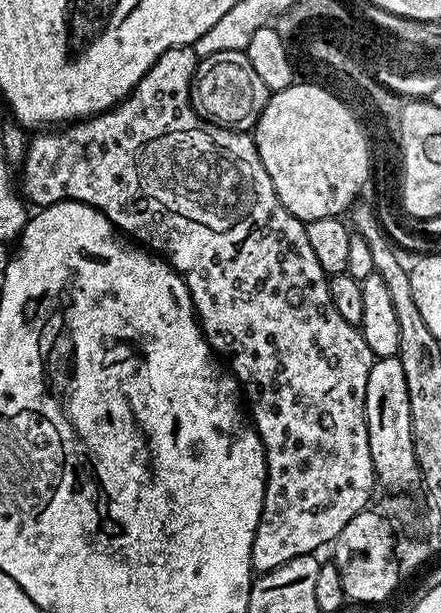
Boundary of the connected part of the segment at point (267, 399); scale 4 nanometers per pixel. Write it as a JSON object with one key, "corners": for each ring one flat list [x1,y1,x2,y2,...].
{"corners":[[192,46,171,48,163,52,159,60,155,60,155,64,142,76,139,84,135,84,132,92,111,109,95,114,92,118,70,122,60,128,49,128,44,132,34,133,29,140,25,163,19,167,22,186,20,189,24,197,29,202,33,201,34,207,37,208,54,206,56,202,82,202,88,206,94,206,96,210,102,210,107,220,111,220,122,235,148,248,154,255,164,258,178,274,184,277,197,321,214,355,230,354,233,357,231,373,243,391,243,398,247,403,248,413,251,415,251,425,257,431,265,449,263,512,259,516,259,524,255,528,253,541,253,568,258,575,262,575,287,564,287,560,295,560,295,556,316,555,320,546,328,547,337,539,339,532,347,528,347,520,351,520,351,516,355,516,370,505,369,497,373,494,373,486,375,487,375,475,367,436,365,393,367,392,367,376,371,372,375,359,360,329,352,326,347,320,343,320,343,316,339,316,339,308,331,304,329,278,323,272,323,268,319,268,319,260,315,260,315,252,311,252,305,223,299,221,291,212,287,212,287,208,283,208,273,187,271,176,267,176,267,168,263,168,259,160,259,152,253,142,252,133,224,130,221,126,212,126,209,122,202,122,201,117,193,110,191,91,193,78,197,75,198,61,198,56]]}

